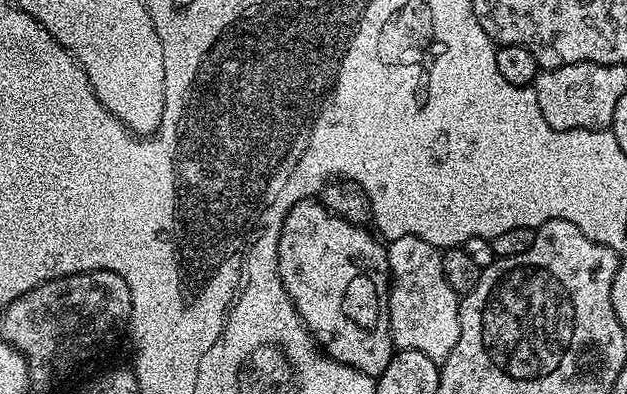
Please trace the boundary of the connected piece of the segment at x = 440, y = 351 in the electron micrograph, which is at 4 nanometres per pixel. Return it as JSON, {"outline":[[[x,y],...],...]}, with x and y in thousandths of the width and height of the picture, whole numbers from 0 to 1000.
{"outline":[[[633,596],[617,622],[620,673],[619,843],[633,886],[675,891],[675,901],[708,911],[726,881],[735,838],[732,749],[707,698],[699,624],[671,596]]]}

